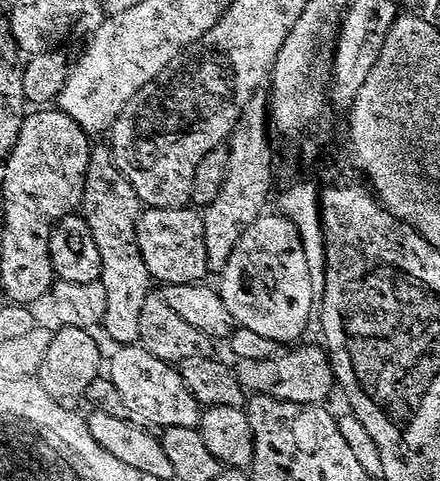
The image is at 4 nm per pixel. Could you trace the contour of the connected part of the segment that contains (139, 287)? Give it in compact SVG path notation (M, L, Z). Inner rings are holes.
M94 146L89 152L89 168L85 174L85 192L81 194L80 214L95 237L95 249L99 249L101 262L100 282L107 289L107 313L103 330L117 345L133 345L139 337L139 313L143 313L143 301L151 294L149 270L143 265L143 257L137 244L137 219L143 204L135 189L119 173L111 158L108 146Z

